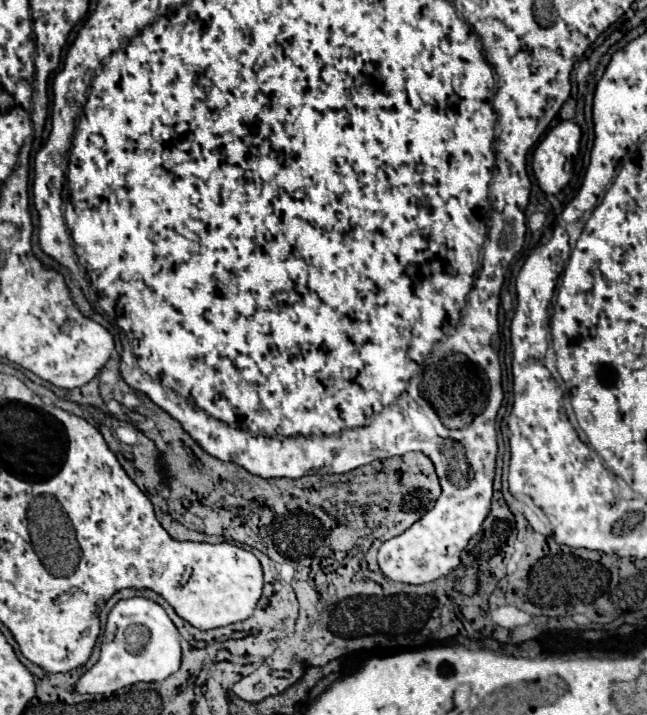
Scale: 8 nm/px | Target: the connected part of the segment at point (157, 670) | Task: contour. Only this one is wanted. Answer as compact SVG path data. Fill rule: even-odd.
M148 598L118 600L108 614L102 636L100 660L80 678L78 690L106 697L118 694L136 682L160 682L180 668L180 634L166 610ZM136 624L136 654L130 646L130 628Z

